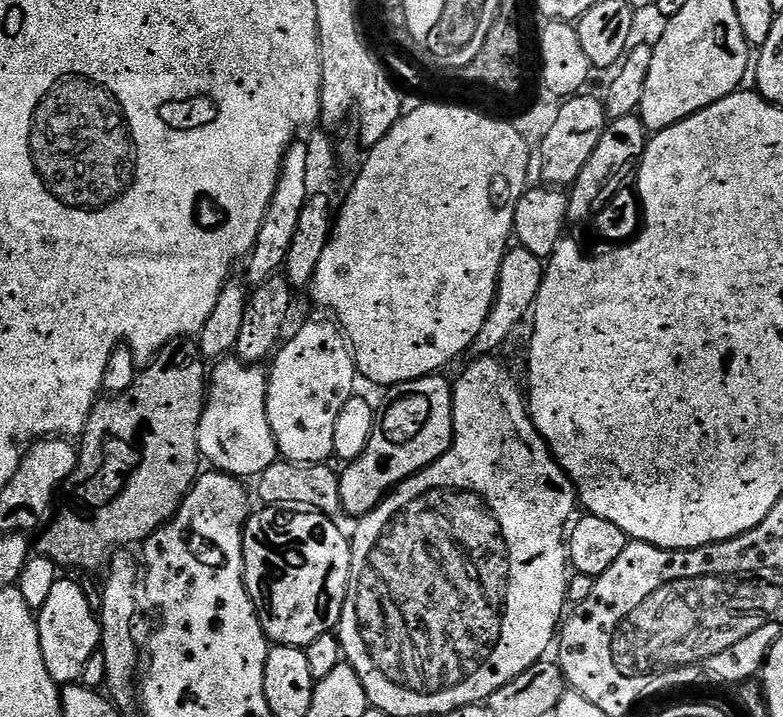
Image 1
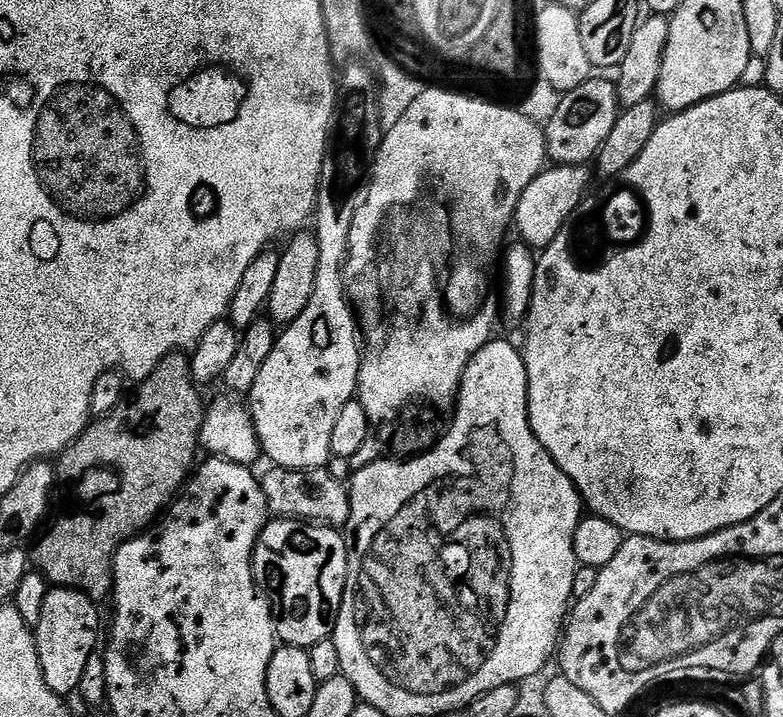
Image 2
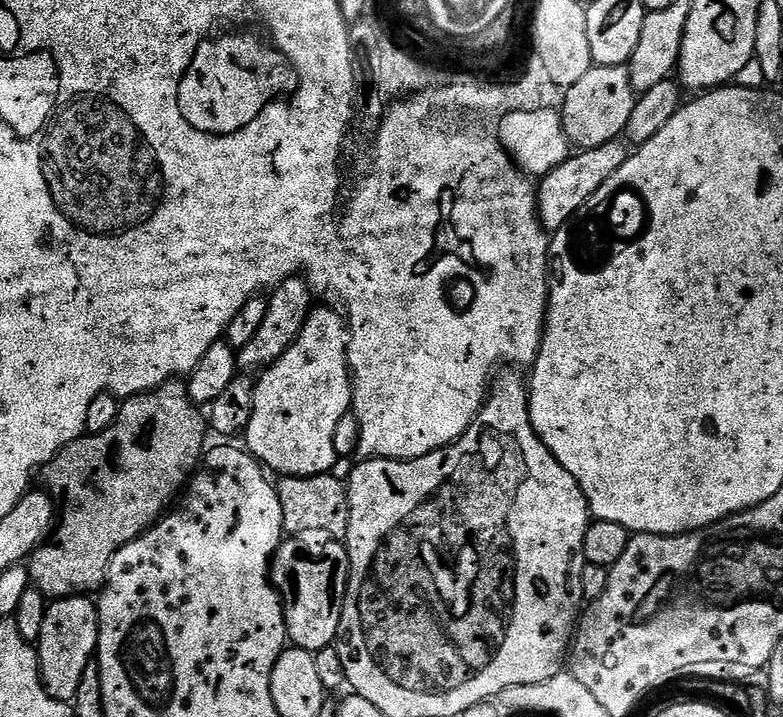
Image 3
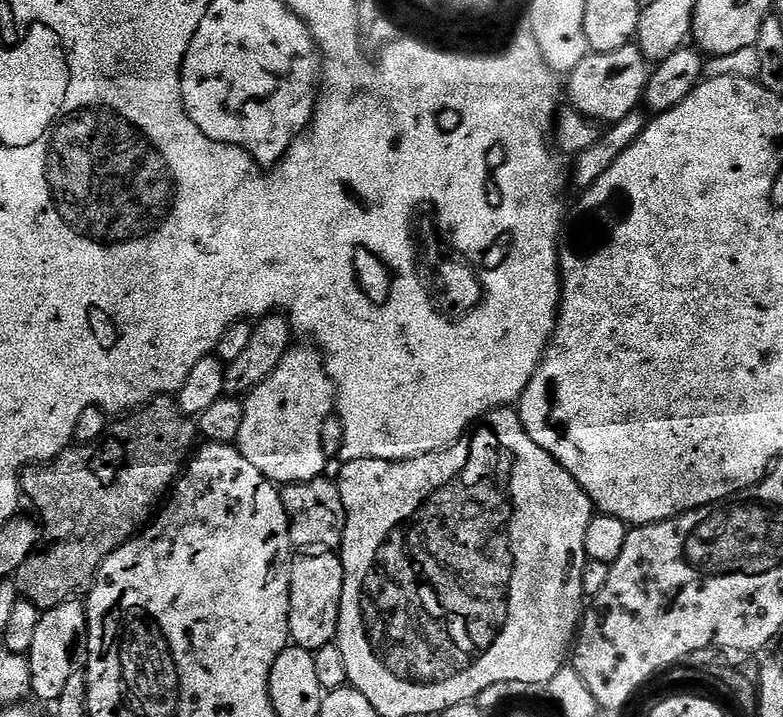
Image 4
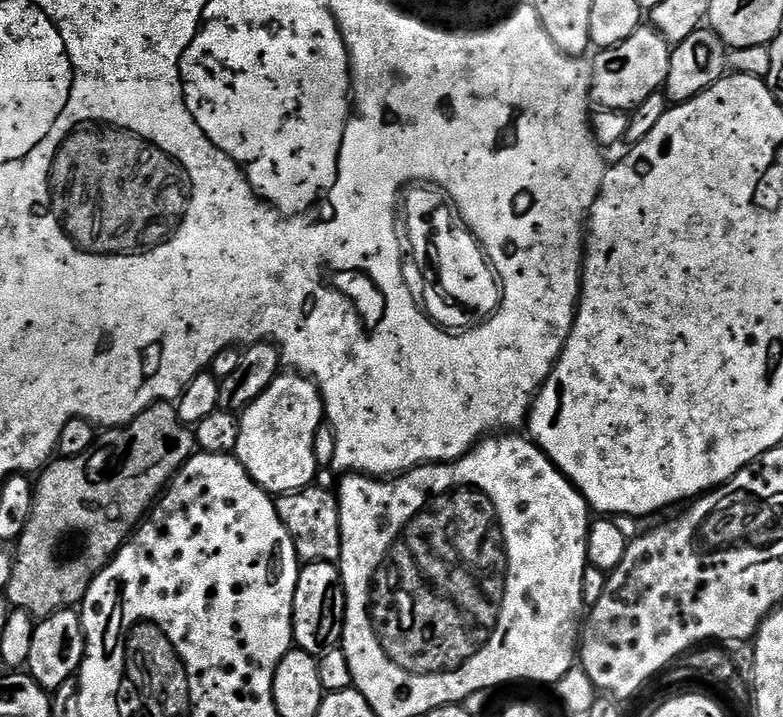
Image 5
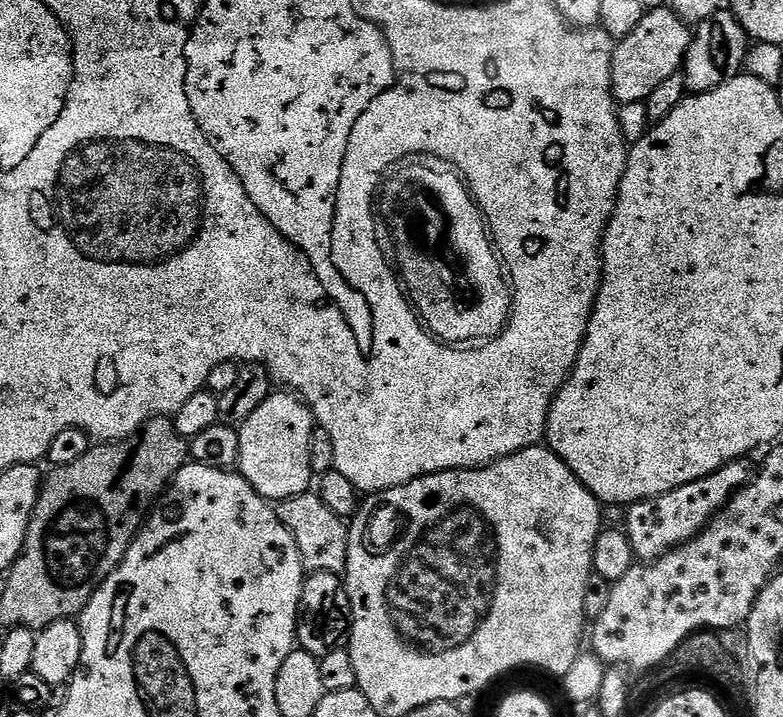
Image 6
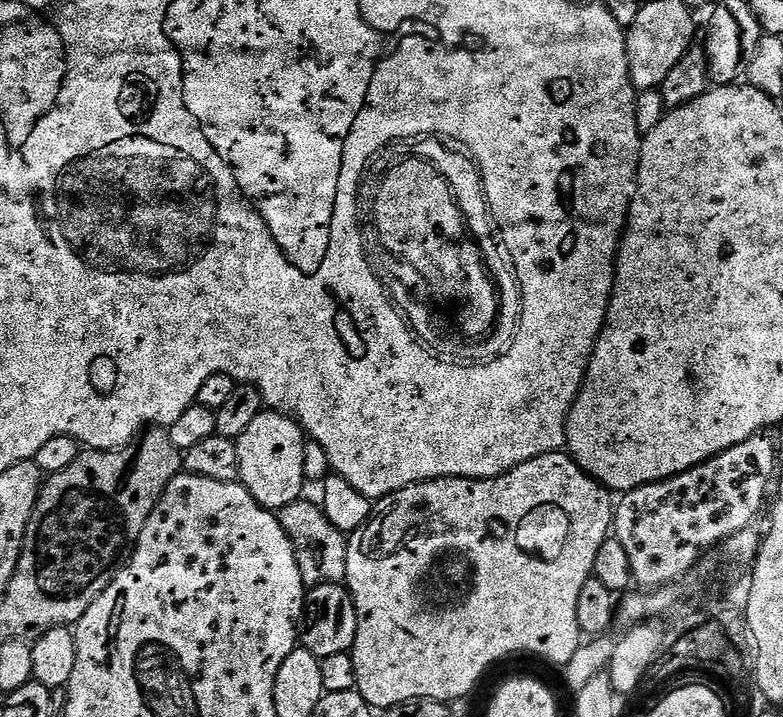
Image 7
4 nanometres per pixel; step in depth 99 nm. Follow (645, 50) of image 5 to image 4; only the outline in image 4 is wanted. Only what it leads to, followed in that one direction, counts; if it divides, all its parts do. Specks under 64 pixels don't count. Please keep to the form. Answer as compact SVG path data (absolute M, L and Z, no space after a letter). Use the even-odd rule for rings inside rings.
M635 43L609 52L592 52L567 77L566 100L589 120L611 126L641 107L649 75L650 62Z

